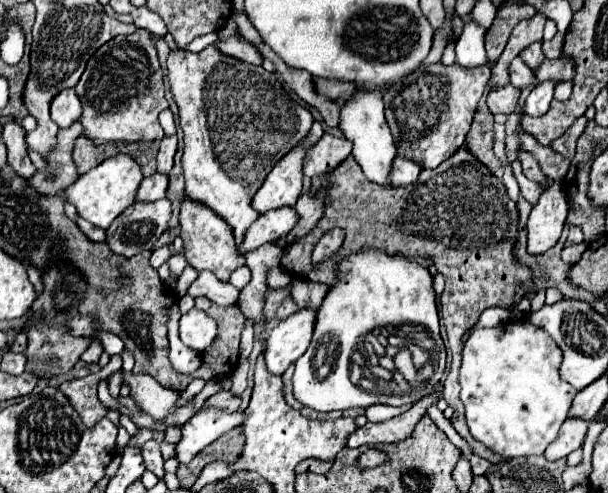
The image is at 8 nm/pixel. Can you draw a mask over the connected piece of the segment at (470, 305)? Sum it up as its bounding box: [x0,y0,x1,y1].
[280,148,532,464]

